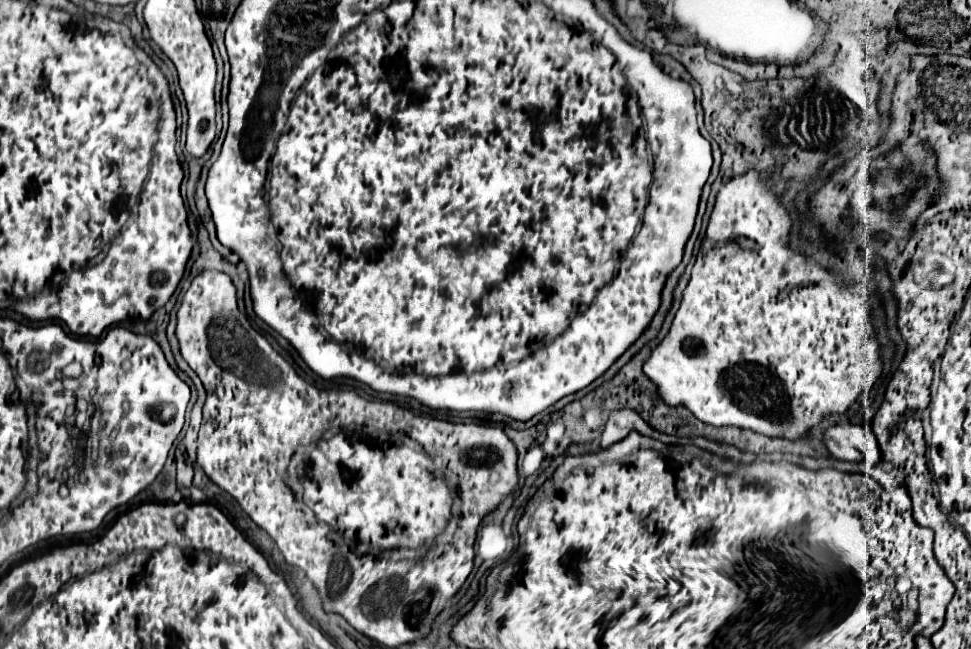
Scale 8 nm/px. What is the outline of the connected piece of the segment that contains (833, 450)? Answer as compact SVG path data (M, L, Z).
M832 424L832 426L828 426L824 430L824 446L828 448L828 452L834 458L840 458L840 460L868 462L870 466L876 466L880 462L880 450L878 450L876 438L858 424Z

